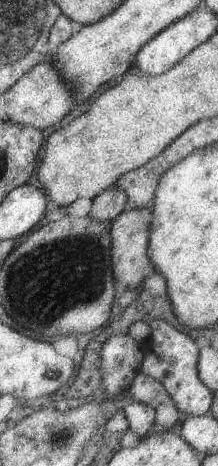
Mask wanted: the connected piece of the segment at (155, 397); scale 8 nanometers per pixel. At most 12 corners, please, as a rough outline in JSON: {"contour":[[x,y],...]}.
{"contour":[[141,372],[128,401],[154,409],[154,423],[169,430],[180,412],[167,390]]}

